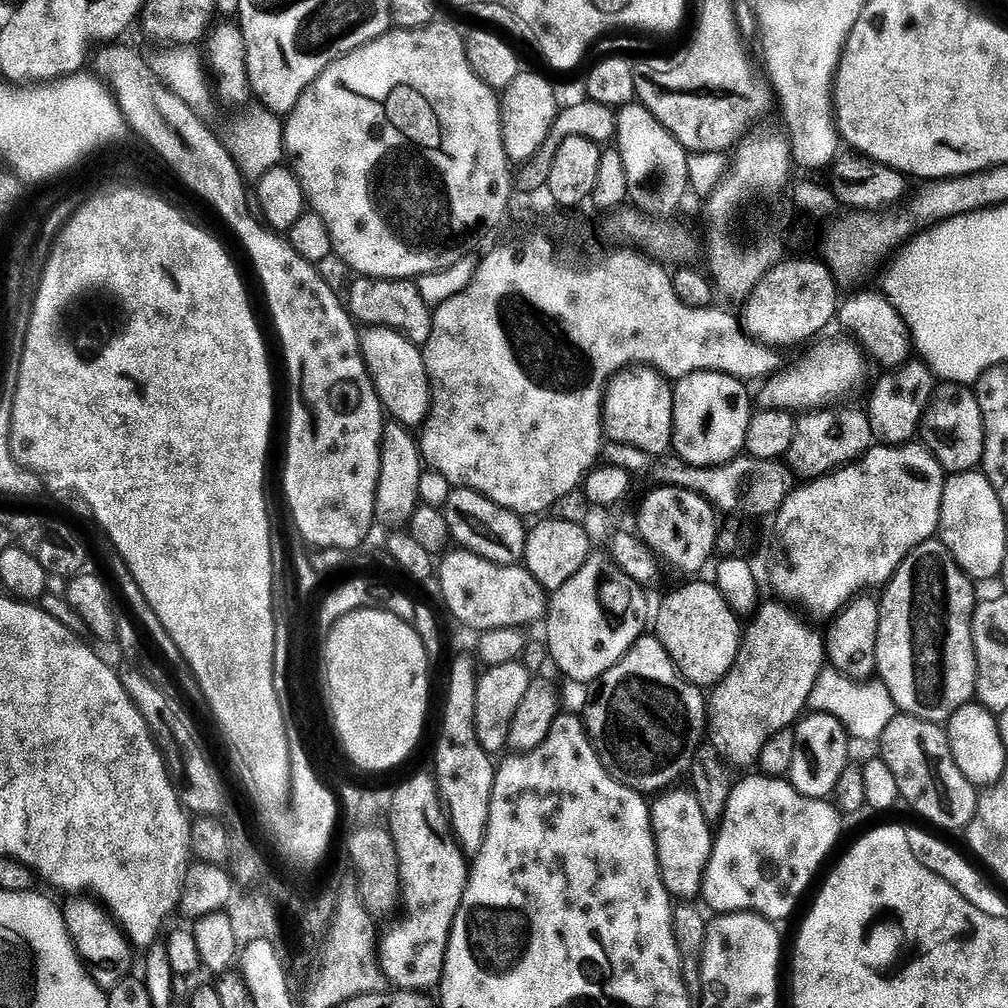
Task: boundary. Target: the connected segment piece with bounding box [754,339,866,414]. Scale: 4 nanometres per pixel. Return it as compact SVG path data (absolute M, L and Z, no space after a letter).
M844 340L837 344L820 344L801 364L785 367L767 377L759 385L760 393L755 393L755 403L760 408L780 408L783 412L800 414L803 408L816 408L819 404L828 406L831 400L850 395L864 380L866 357L855 343Z

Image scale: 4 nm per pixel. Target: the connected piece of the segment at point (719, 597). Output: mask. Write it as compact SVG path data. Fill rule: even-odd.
M715 583L688 584L677 592L672 592L664 600L660 608L660 617L655 617L654 635L661 640L662 646L669 652L670 658L676 664L678 672L690 682L708 690L728 677L728 672L736 664L742 647L741 617L731 608L727 598L720 592Z

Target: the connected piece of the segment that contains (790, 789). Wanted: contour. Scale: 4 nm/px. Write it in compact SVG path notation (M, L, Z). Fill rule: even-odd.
M755 774L756 776L748 776L745 780L737 779L732 785L732 793L729 796L728 805L725 808L725 814L721 824L717 827L714 838L717 840L760 840L760 916L766 917L773 922L781 922L796 908L796 903L804 896L804 891L812 884L812 879L816 876L816 871L824 864L824 859L831 854L836 848L836 843L840 840L840 818L842 812L835 803L828 800L811 800L802 794L798 794L798 790L794 785L784 778L775 776L766 776L763 774Z

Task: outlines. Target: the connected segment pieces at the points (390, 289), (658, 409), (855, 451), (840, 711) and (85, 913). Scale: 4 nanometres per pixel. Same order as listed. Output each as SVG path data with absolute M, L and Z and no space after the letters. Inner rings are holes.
M357 277L346 298L354 320L364 326L387 327L403 333L412 344L422 348L432 337L432 312L423 291L413 281Z
M633 366L615 373L608 383L608 391L604 393L604 431L607 439L637 447L653 458L663 457L663 452L672 448L673 391L673 385L655 368Z
M846 408L842 412L836 414L826 410L814 426L807 426L804 420L797 423L794 442L791 443L791 448L786 457L789 467L792 468L793 473L804 480L818 480L818 477L827 477L835 472L837 469L842 468L855 460L859 460L865 453L873 447L875 436L870 426L867 413L863 409Z
M826 666L820 672L818 682L815 683L808 699L808 708L812 712L822 712L827 716L838 718L847 729L849 737L855 741L856 739L879 741L887 726L898 714L895 700L881 681L874 680L869 684L856 681L833 666Z
M72 898L67 905L63 905L62 911L64 914L64 921L68 927L68 933L72 940L72 946L76 948L77 954L85 965L91 966L92 979L105 990L111 990L129 975L128 963L132 960L134 955L133 949L130 947L128 938L124 931L120 929L119 924L108 915L108 910L105 905L97 902L92 898Z

